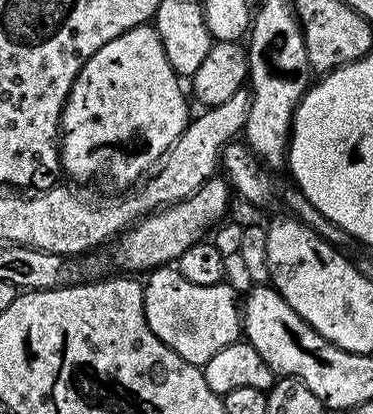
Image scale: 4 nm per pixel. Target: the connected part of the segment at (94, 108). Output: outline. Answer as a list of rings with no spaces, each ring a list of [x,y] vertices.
[[[150,23],[138,24],[117,38],[105,42],[93,58],[83,63],[83,69],[72,82],[63,104],[59,158],[62,171],[68,172],[75,182],[111,180],[112,189],[126,190],[142,181],[163,159],[169,146],[182,134],[189,123],[185,88],[175,75],[169,58],[161,46],[161,38]]]

